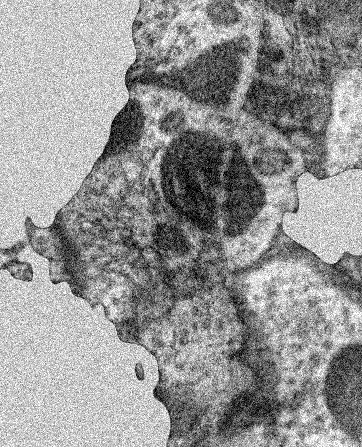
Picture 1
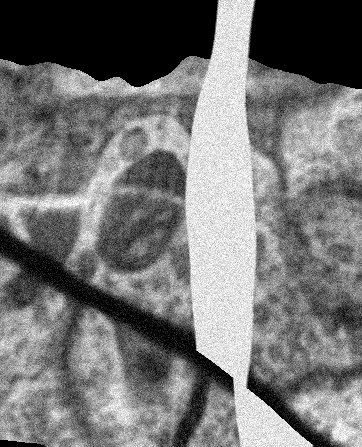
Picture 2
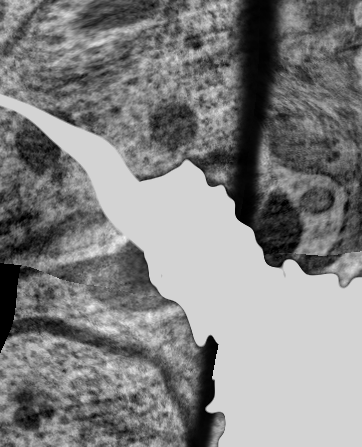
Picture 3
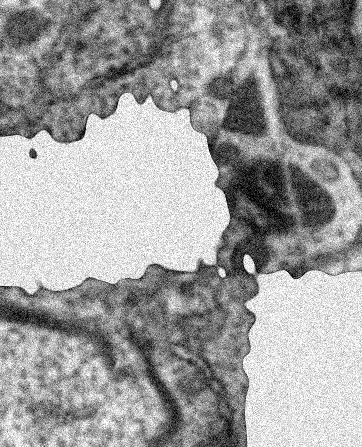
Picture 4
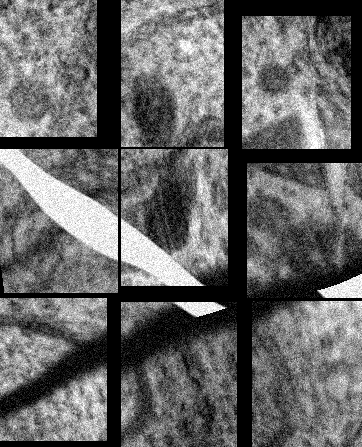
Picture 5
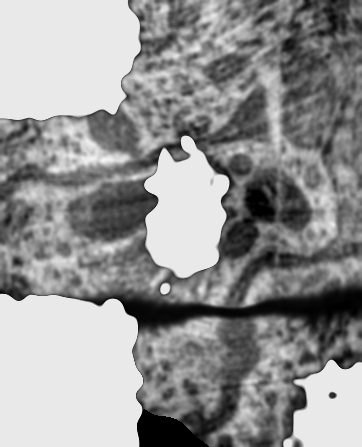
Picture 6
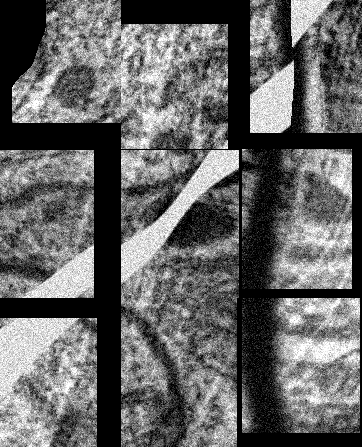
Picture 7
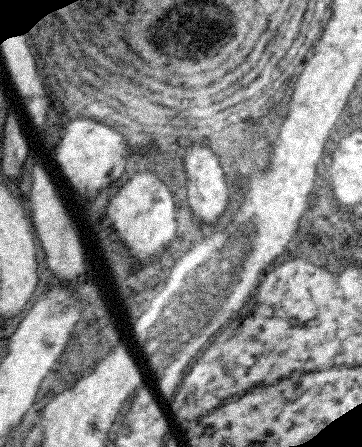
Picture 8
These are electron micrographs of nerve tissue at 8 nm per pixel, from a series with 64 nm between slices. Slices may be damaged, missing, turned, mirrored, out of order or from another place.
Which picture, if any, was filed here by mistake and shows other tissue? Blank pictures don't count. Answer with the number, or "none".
8

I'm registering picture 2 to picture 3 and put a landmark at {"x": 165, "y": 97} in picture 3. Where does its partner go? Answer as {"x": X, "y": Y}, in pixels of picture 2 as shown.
{"x": 6, "y": 294}

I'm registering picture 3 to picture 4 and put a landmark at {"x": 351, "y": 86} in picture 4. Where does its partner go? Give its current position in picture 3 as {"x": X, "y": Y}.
{"x": 361, "y": 130}

